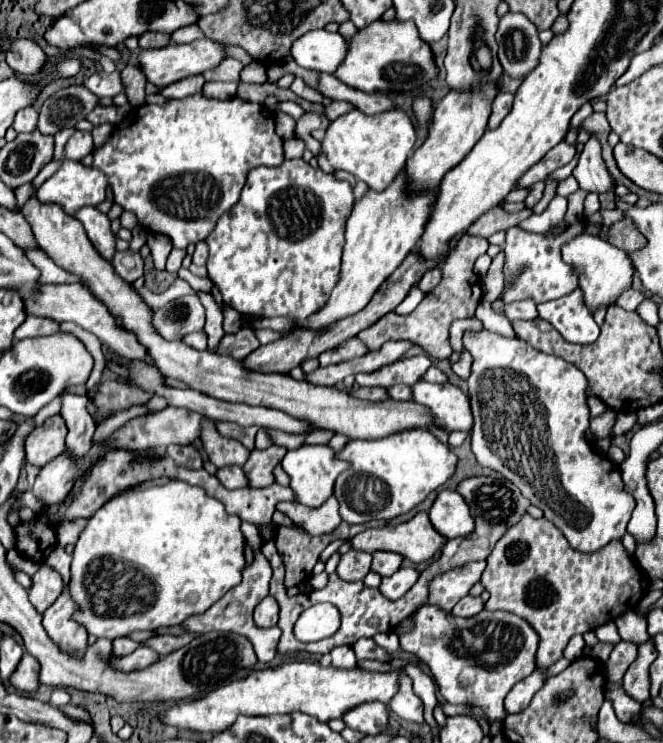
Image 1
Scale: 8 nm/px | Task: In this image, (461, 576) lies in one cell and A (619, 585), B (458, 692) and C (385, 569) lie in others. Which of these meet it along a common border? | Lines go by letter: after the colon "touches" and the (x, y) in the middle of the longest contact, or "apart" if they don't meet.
A: touches (483, 570)
B: touches (438, 608)
C: apart

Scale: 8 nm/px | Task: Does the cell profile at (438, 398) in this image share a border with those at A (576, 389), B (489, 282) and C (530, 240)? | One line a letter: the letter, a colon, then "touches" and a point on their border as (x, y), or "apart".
A: touches (471, 411)
B: apart
C: apart

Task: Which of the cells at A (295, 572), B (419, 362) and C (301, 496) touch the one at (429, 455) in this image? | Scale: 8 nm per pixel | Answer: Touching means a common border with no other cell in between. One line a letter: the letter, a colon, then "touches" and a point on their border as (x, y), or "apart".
A: touches (353, 524)
B: apart
C: touches (341, 473)

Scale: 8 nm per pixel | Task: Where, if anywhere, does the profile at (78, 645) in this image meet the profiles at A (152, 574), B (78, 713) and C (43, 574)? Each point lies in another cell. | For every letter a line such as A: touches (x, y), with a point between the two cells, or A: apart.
A: touches (76, 612)
B: apart
C: touches (52, 602)

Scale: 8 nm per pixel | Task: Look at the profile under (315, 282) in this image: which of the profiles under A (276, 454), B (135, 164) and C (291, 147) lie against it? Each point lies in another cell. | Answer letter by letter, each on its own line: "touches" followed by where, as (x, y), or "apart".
A: apart
B: touches (240, 193)
C: touches (293, 158)

